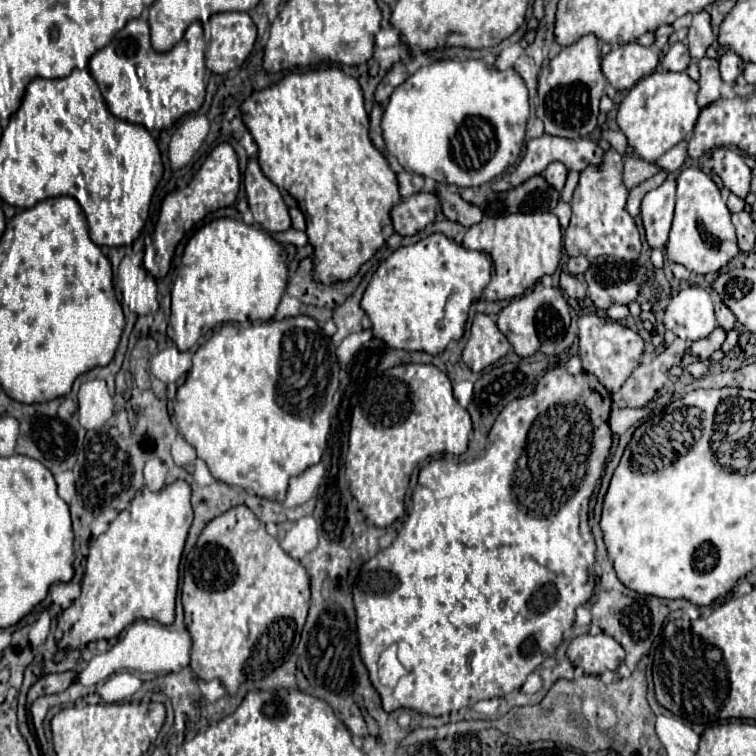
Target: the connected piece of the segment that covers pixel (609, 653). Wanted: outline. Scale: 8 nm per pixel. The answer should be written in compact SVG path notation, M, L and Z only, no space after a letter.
M606 633L580 635L566 651L574 667L582 667L586 675L602 675L604 671L616 671L624 661L624 649Z

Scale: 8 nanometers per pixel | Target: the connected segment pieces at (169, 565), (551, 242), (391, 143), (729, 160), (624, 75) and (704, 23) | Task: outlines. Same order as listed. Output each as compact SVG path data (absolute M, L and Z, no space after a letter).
M174 481L158 493L142 487L132 505L110 523L108 531L90 543L82 593L58 617L62 629L62 637L56 641L58 647L78 649L90 641L118 637L134 619L154 619L162 625L174 623L178 565L190 525L190 485L186 481Z
M512 213L509 215L490 217L485 215L476 225L472 225L464 235L464 249L480 251L492 261L492 279L484 289L486 301L504 301L524 295L534 283L538 283L544 275L552 275L562 259L562 229L554 213Z
M442 59L420 67L394 89L384 109L382 131L388 153L394 155L406 171L432 177L438 183L476 187L502 175L510 165L516 163L524 143L528 115L528 89L514 69L498 71L478 59Z
M718 147L712 153L712 167L722 177L724 185L738 197L746 197L750 193L750 167L744 163L742 153L728 147Z
M628 43L612 49L602 59L602 73L608 83L618 91L632 89L642 77L650 75L660 57L652 47L644 47L640 43Z
M698 11L694 13L694 21L692 27L688 31L688 47L690 47L690 55L696 59L702 59L706 49L716 41L716 35L712 31L710 25L710 13L708 11Z

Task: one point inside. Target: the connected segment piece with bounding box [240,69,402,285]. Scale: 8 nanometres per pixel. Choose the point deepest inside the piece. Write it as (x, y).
(311, 129)

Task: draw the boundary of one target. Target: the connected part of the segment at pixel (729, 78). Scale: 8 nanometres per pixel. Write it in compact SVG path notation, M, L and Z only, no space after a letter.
M726 51L726 55L722 55L722 59L720 59L722 79L724 79L726 83L734 85L736 79L738 79L738 75L742 75L742 71L744 71L744 61L742 61L736 53Z

